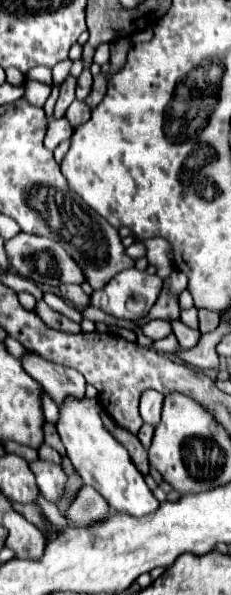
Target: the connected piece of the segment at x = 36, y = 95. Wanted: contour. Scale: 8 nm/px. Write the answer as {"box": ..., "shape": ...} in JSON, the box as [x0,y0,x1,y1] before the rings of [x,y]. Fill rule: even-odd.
{"box":[24,81,50,107],"shape":[[[26,81],[24,83],[24,98],[36,107],[44,107],[46,99],[50,97],[50,85],[40,81]]]}

